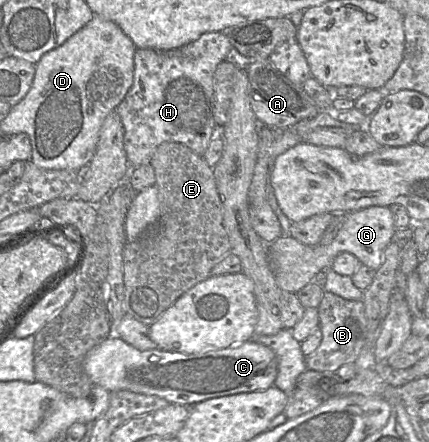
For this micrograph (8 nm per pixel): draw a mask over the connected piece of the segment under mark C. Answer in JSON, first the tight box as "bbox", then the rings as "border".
{"bbox":[83,338,277,406],"border":[[[107,338],[84,357],[83,368],[93,385],[109,392],[128,390],[155,395],[170,404],[192,406],[198,402],[270,388],[277,376],[277,358],[266,345],[248,340],[228,348],[198,353],[162,349],[141,351],[121,338]]]}

